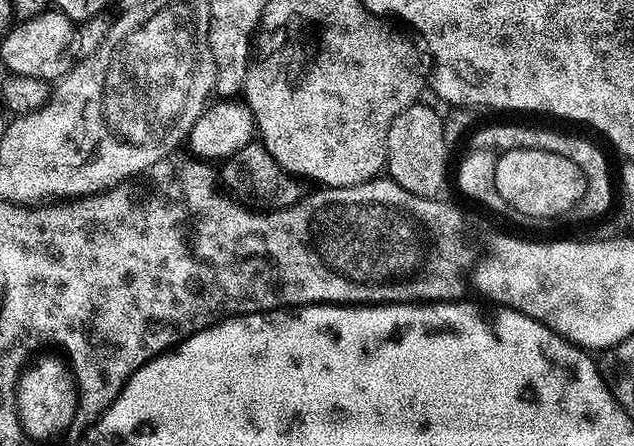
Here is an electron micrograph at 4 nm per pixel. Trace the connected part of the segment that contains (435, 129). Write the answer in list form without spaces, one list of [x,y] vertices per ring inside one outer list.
[[[419,102],[402,110],[394,122],[390,122],[388,135],[387,175],[398,186],[410,190],[410,194],[419,196],[441,195],[444,183],[450,180],[450,164],[448,168],[448,144],[444,141],[445,117],[434,114],[430,106]]]

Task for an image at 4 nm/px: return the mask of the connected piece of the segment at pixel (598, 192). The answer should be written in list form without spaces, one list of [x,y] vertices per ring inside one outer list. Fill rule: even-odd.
[[[488,124],[480,128],[472,136],[472,148],[490,150],[494,153],[510,150],[550,150],[554,154],[562,154],[562,158],[570,158],[578,170],[586,178],[586,190],[580,203],[576,205],[575,215],[584,220],[592,220],[600,216],[612,204],[612,188],[614,192],[614,176],[608,173],[608,160],[604,152],[596,144],[591,144],[584,136],[571,136],[568,132],[559,132],[556,128],[539,128],[536,124]]]

